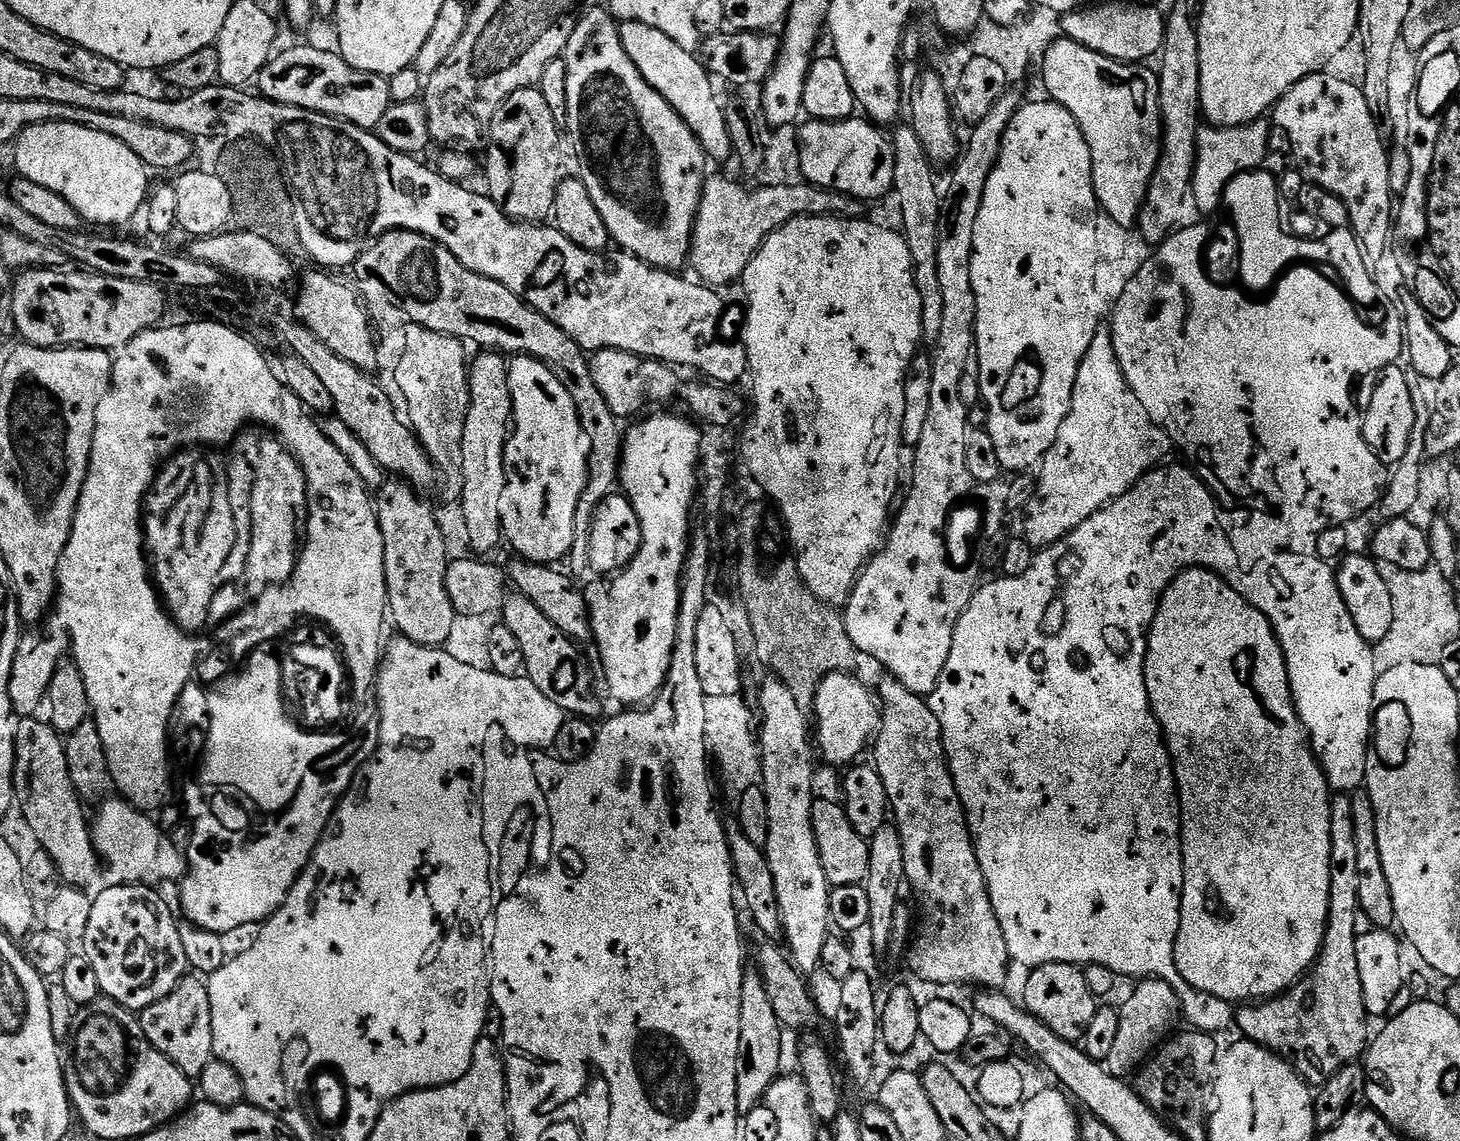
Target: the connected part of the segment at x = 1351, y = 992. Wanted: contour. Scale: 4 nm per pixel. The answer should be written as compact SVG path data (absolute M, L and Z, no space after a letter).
M1336 794L1333 795L1332 805L1330 806L1330 914L1328 915L1328 929L1324 935L1324 945L1320 951L1320 956L1316 959L1312 971L1303 980L1299 980L1293 988L1289 988L1287 992L1257 1003L1255 1006L1237 1007L1234 1012L1234 1024L1237 1029L1240 1027L1239 1035L1243 1039L1253 1040L1256 1044L1262 1045L1263 1048L1269 1048L1277 1056L1281 1056L1284 1060L1287 1060L1295 1068L1296 1073L1312 1086L1325 1084L1331 1076L1338 1074L1338 1070L1342 1070L1344 1064L1357 1063L1365 1055L1370 1043L1370 1031L1368 1032L1370 1017L1368 1011L1364 1009L1364 1003L1362 1002L1362 978L1358 978L1358 946L1356 945L1358 927L1356 928L1356 923L1361 923L1361 920L1360 903L1358 902L1358 845L1357 838L1354 838L1354 806L1352 805L1351 795Z

